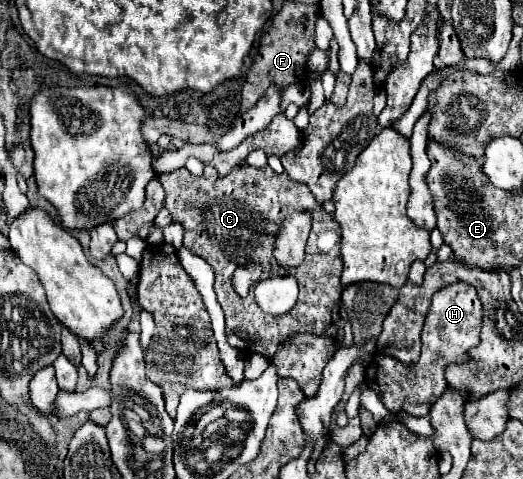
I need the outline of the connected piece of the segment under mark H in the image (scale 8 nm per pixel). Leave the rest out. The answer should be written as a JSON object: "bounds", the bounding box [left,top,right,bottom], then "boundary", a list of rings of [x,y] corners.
{"bounds":[366,283,482,417],"boundary":[[[454,283],[448,285],[444,289],[440,289],[438,293],[434,293],[432,297],[432,305],[428,309],[428,315],[424,319],[424,329],[422,329],[422,357],[414,367],[406,367],[402,363],[398,363],[396,359],[390,359],[386,355],[376,355],[370,365],[366,367],[366,385],[376,391],[376,395],[380,397],[380,401],[390,409],[390,411],[406,411],[408,415],[420,417],[426,415],[428,409],[434,405],[436,397],[442,395],[442,391],[448,387],[446,379],[444,379],[444,369],[448,363],[452,361],[466,361],[470,359],[470,349],[478,345],[478,331],[482,327],[482,305],[478,303],[478,293],[474,291],[474,287],[466,285],[466,283]]]}

